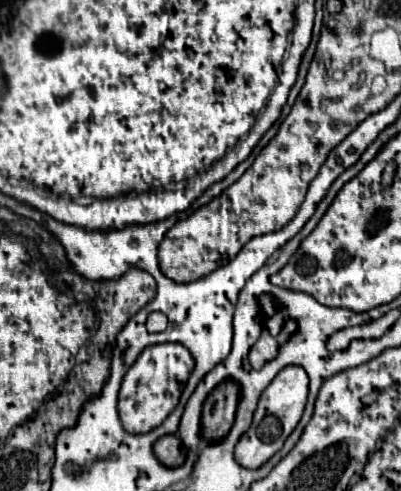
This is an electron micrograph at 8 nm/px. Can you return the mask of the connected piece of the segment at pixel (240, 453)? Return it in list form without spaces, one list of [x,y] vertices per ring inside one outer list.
[[[296,365],[282,369],[274,377],[274,381],[264,389],[250,429],[236,443],[234,459],[246,469],[262,467],[276,451],[282,449],[286,437],[298,425],[302,411],[304,411],[304,405],[306,405],[306,397],[308,397],[308,375],[306,375],[306,371],[302,367],[296,367]]]

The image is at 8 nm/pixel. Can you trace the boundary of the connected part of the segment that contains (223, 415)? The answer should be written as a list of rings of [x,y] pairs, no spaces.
[[[222,381],[212,389],[202,409],[202,435],[206,439],[218,441],[230,431],[238,401],[240,385],[236,381]]]

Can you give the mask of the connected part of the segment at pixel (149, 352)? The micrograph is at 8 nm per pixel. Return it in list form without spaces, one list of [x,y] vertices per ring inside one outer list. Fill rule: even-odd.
[[[162,343],[146,347],[128,369],[118,395],[118,413],[128,433],[148,433],[158,427],[178,405],[180,393],[190,377],[194,359],[180,343]]]

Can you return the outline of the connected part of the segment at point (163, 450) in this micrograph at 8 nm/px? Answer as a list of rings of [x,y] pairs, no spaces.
[[[164,435],[154,443],[154,455],[160,459],[166,467],[178,467],[184,463],[184,451],[182,441],[178,435]]]

